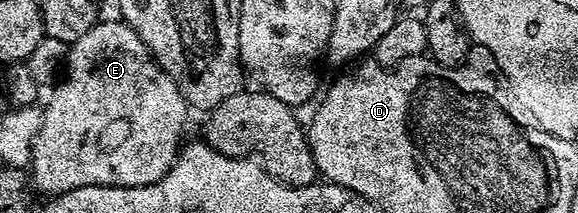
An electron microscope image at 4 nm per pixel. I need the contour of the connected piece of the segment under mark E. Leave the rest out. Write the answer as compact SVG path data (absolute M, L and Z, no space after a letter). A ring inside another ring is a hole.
M122 21L95 23L93 29L89 29L89 33L85 33L85 37L81 37L75 43L70 44L65 58L65 69L66 67L67 79L60 81L59 88L51 95L51 100L45 103L41 129L35 139L31 141L31 156L29 158L31 173L29 172L29 179L32 184L35 182L36 189L43 194L43 197L54 197L82 187L144 187L163 179L167 170L175 163L176 155L179 154L181 140L184 138L184 136L182 137L183 126L187 123L189 108L175 82L160 69L155 58L149 53L149 49L141 41L141 37L137 37L135 30Z

